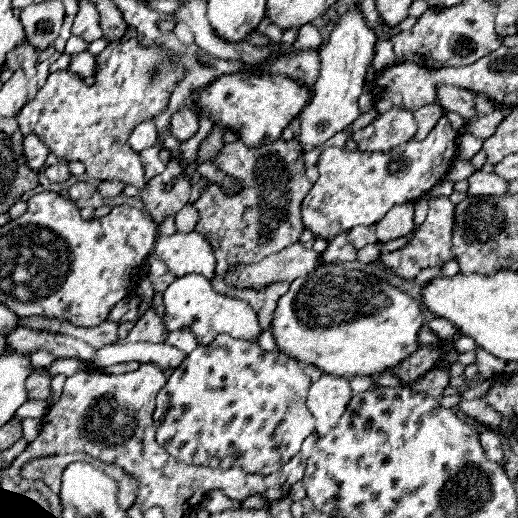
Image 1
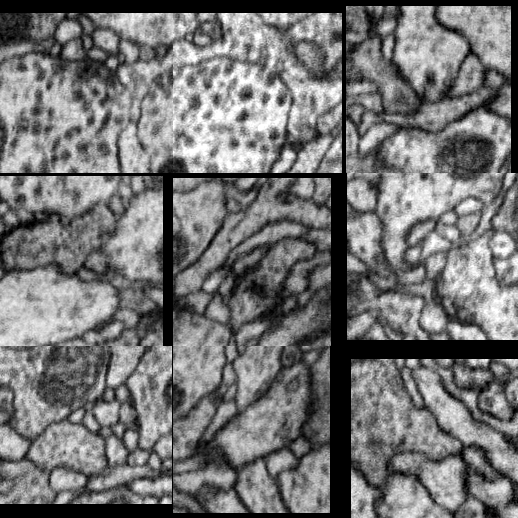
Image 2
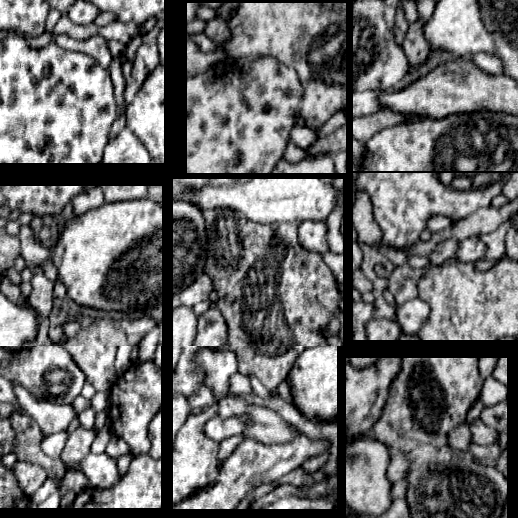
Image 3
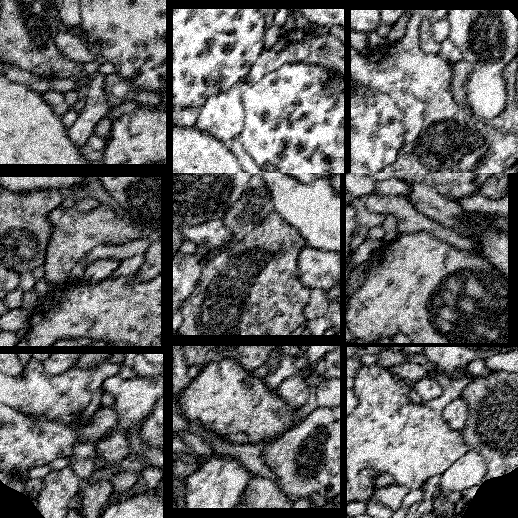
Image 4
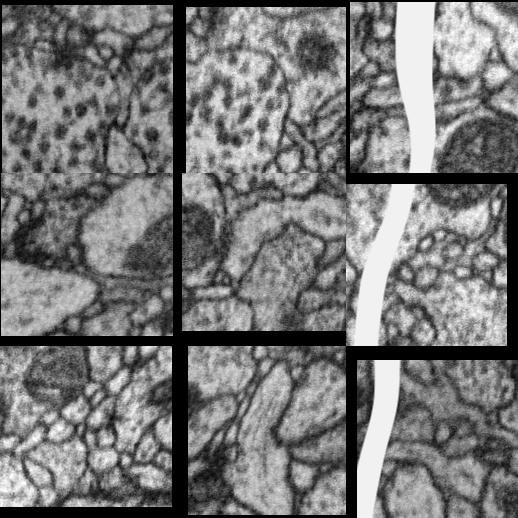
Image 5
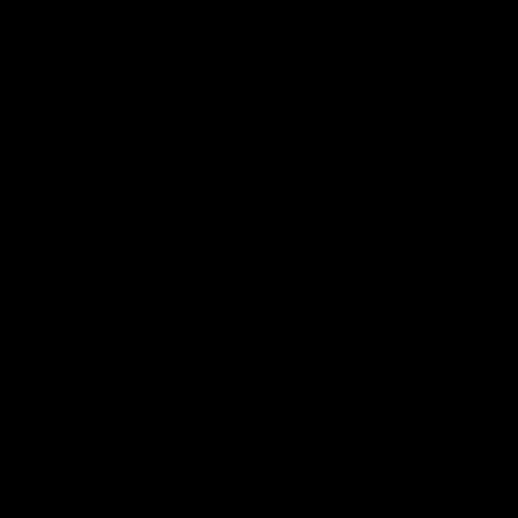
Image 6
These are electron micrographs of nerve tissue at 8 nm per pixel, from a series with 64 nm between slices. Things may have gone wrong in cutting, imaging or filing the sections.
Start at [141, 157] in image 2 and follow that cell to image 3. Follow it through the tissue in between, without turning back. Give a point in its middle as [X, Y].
[126, 156]

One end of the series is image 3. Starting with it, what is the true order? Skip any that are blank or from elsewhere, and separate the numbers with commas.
3, 4, 1, 5, 2

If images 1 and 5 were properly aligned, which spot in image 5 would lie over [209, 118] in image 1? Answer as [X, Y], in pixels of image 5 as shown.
[364, 378]

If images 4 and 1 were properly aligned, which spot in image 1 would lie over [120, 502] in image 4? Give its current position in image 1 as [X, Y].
[328, 0]

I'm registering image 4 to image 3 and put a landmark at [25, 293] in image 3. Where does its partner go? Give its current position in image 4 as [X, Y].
[66, 126]

